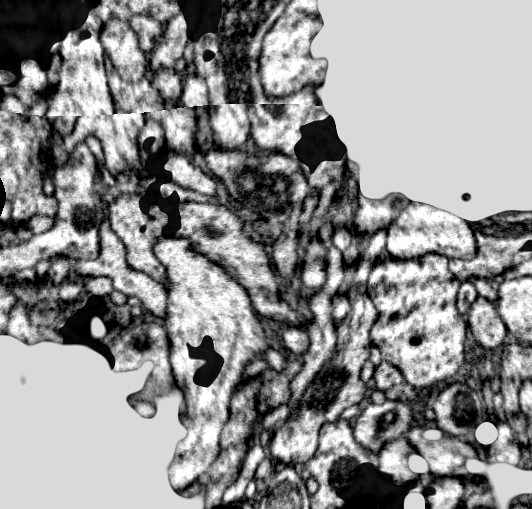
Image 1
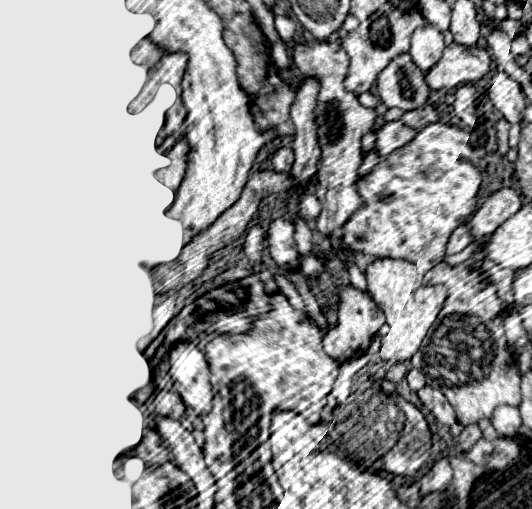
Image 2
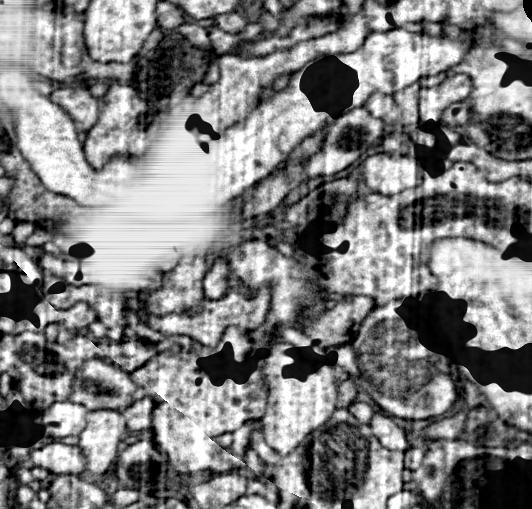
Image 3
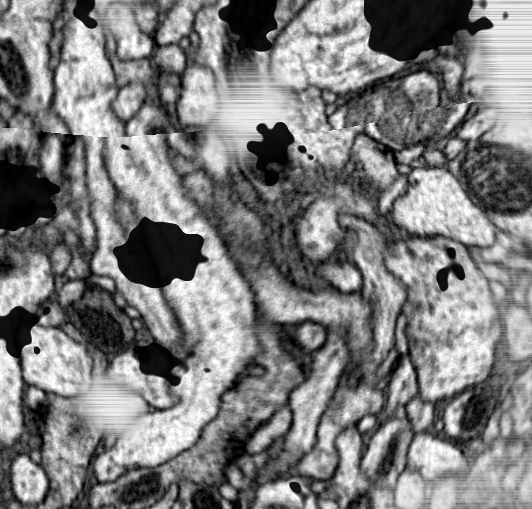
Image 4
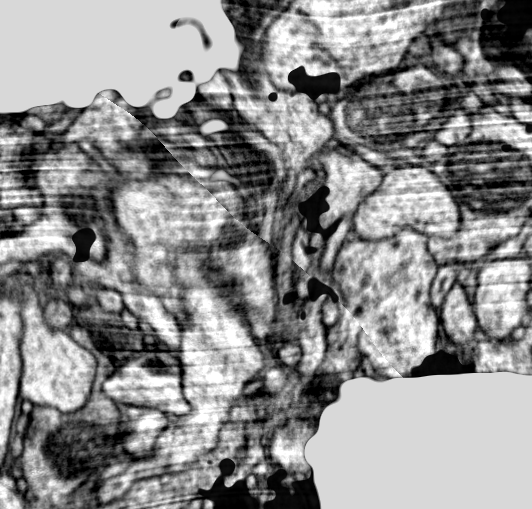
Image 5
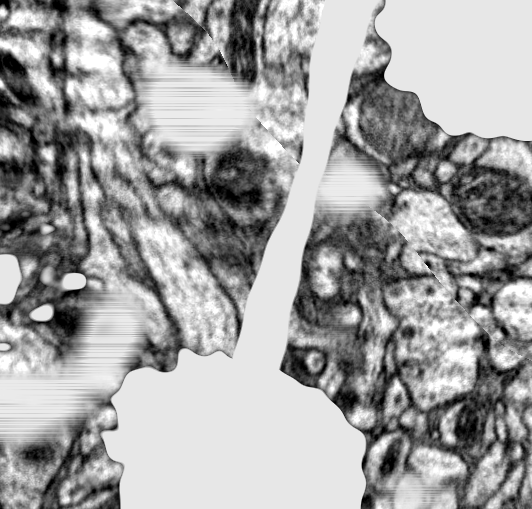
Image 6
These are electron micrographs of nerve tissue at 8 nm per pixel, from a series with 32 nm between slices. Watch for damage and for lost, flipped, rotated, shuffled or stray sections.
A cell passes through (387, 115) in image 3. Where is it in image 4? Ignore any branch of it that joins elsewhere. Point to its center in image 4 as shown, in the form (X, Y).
(127, 102)

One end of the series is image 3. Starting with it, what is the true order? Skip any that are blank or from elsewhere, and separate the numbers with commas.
3, 4, 6, 2, 1, 5

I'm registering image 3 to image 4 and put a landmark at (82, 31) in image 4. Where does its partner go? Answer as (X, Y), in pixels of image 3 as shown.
(440, 51)

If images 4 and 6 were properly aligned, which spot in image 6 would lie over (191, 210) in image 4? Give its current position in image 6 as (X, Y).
(168, 220)

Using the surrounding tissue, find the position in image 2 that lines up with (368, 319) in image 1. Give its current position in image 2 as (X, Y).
(346, 197)

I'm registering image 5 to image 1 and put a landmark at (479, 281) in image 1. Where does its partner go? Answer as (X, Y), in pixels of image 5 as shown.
(458, 265)

